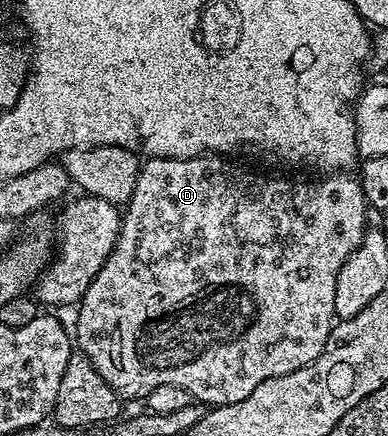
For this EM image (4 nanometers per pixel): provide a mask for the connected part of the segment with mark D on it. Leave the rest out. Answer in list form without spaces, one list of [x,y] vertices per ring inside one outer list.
[[[203,155],[200,157],[189,157],[188,159],[151,157],[143,160],[141,162],[141,169],[135,179],[135,191],[133,195],[131,195],[130,200],[124,205],[122,226],[120,227],[120,235],[116,239],[116,247],[112,251],[112,255],[108,255],[104,267],[100,267],[96,279],[92,279],[88,291],[84,291],[81,302],[77,306],[77,348],[90,360],[92,367],[96,367],[96,371],[100,371],[100,375],[104,378],[104,383],[108,383],[108,387],[112,387],[112,391],[116,391],[116,395],[125,399],[127,402],[134,401],[137,397],[138,400],[145,399],[148,395],[148,391],[153,391],[153,389],[161,387],[164,383],[176,383],[176,387],[184,387],[184,391],[188,391],[195,402],[201,403],[206,407],[227,405],[228,403],[240,403],[240,399],[248,399],[248,395],[252,395],[252,391],[256,391],[256,387],[260,387],[260,383],[264,383],[264,379],[288,375],[292,371],[296,371],[300,367],[312,363],[327,349],[326,344],[330,338],[330,332],[332,332],[336,324],[334,315],[334,308],[336,307],[336,275],[340,275],[340,267],[344,267],[344,263],[350,258],[352,251],[356,251],[356,247],[360,247],[360,239],[366,234],[368,228],[368,222],[366,222],[368,206],[366,204],[366,196],[362,193],[361,180],[359,180],[357,176],[346,177],[350,175],[339,171],[323,176],[321,179],[314,179],[318,181],[289,181],[286,177],[265,177],[262,173],[253,173],[252,170],[245,169],[244,166],[237,165],[234,161],[237,160],[231,159],[226,155]]]

